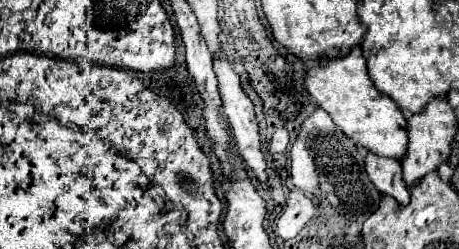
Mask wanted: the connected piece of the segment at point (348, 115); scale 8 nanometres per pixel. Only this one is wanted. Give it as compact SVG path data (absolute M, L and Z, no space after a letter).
M359 46L351 48L349 54L343 56L339 54L331 60L323 58L309 62L303 84L311 98L317 102L317 106L321 106L353 142L359 142L369 152L375 152L379 156L401 158L405 154L407 148L405 114L387 94L381 94L375 88L367 74L365 58Z

